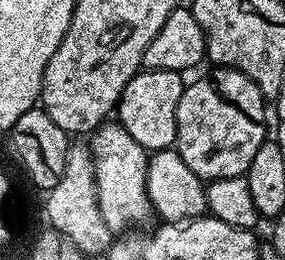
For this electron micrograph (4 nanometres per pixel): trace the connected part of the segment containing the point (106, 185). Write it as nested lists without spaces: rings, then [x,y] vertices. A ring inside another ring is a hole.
[[[117,123],[99,125],[89,138],[88,148],[94,157],[94,182],[100,215],[104,215],[104,223],[108,223],[111,234],[118,235],[142,227],[138,225],[152,217],[150,200],[146,194],[147,149],[140,147],[140,143],[136,143],[136,139],[132,139],[132,135],[128,135],[128,131],[124,131],[124,127]]]

